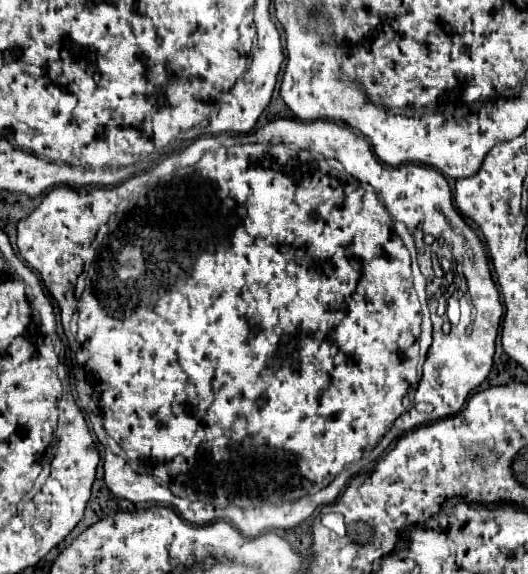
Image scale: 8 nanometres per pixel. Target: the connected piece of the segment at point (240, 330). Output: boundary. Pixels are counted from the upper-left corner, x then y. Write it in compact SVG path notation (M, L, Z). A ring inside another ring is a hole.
M279 118L279 119L275 119L275 120L274 120L274 122L270 122L270 124L266 124L266 126L264 126L264 128L260 128L260 130L256 130L256 132L252 132L252 134L246 134L246 136L242 136L242 138L240 138L240 140L242 140L242 142L248 142L248 144L236 144L236 141L235 141L235 139L234 139L234 138L233 138L233 137L232 137L232 136L231 136L231 135L230 135L230 134L227 134L227 133L223 133L223 134L219 134L219 135L215 135L215 136L198 136L198 138L192 138L192 140L186 140L186 142L182 142L182 140L180 140L180 142L176 142L176 144L174 144L174 146L172 146L172 148L166 148L166 150L164 150L164 152L160 152L160 154L150 154L150 152L148 152L148 160L146 160L146 162L138 162L138 164L134 164L134 166L130 166L130 168L108 168L108 170L84 170L84 178L86 178L86 180L88 180L88 182L86 182L86 184L92 184L92 186L86 186L86 188L82 188L82 190L74 190L74 188L72 188L72 186L68 186L68 184L60 184L60 186L52 186L52 188L48 188L48 189L51 189L51 190L50 190L50 192L48 192L48 194L46 194L46 196L44 196L44 200L42 200L42 204L40 204L40 206L38 206L38 208L36 208L36 210L34 210L34 212L32 212L32 214L30 214L30 216L26 216L26 218L24 218L24 220L20 220L20 222L18 222L18 242L16 242L16 244L18 244L18 252L20 252L20 256L22 256L22 258L24 258L24 260L26 260L26 262L28 262L28 264L30 264L30 266L32 266L32 268L34 268L34 270L36 270L36 272L38 272L38 274L40 274L40 280L42 280L42 282L44 282L44 278L46 278L46 290L48 290L48 292L50 292L50 294L52 294L52 298L54 298L54 300L56 300L56 302L58 302L58 306L60 306L60 320L62 320L62 326L64 326L64 334L66 334L66 338L68 338L68 342L72 342L72 340L74 340L74 342L78 342L78 344L74 344L74 348L76 348L76 350L74 350L74 354L72 354L72 356L74 356L74 368L72 368L72 376L74 376L74 386L76 386L76 394L78 394L78 398L80 398L80 406L82 406L82 410L84 410L84 414L86 414L86 416L87 416L87 418L88 418L88 420L89 420L89 423L90 423L90 425L91 425L91 427L92 427L92 430L93 430L93 432L94 432L94 434L95 434L95 436L96 436L96 438L97 438L97 440L98 440L98 442L99 442L99 443L101 443L101 444L104 444L104 448L106 448L106 464L104 464L104 482L106 482L106 486L108 486L108 490L110 490L110 492L112 492L112 494L114 494L114 496L116 496L116 498L124 498L124 500L130 500L130 502L134 502L134 504L138 504L138 502L162 502L162 504L168 504L168 506L170 506L170 508L174 508L174 510L176 510L176 512L178 512L178 514L180 514L180 516L182 516L182 518L184 518L184 520L188 520L188 522L192 522L192 524L208 524L208 522L212 522L212 520L216 520L216 514L214 514L214 512L208 512L208 516L198 516L198 512L200 512L200 510L202 510L202 508L190 508L190 502L202 502L202 504L204 504L204 506L210 506L210 508L226 508L226 506L228 506L228 510L226 510L226 512L228 512L228 522L230 522L230 524L234 524L234 526L236 526L236 528L238 528L238 530L240 530L240 532L242 532L242 534L244 534L244 536L248 536L248 538L254 538L254 536L258 536L258 534L260 534L260 532L268 532L268 530L274 530L274 528L276 528L276 530L280 530L280 528L282 528L282 530L288 530L288 528L292 528L292 512L296 512L296 524L298 524L298 522L302 522L302 520L306 520L306 518L308 518L308 516L310 516L310 514L312 514L312 512L314 512L314 510L316 510L316 508L318 508L318 506L324 506L324 504L332 504L332 502L334 502L334 500L336 500L336 496L338 496L338 494L340 494L340 490L342 490L342 486L344 486L344 482L348 482L348 476L354 476L354 474L350 474L350 472L348 472L348 468L346 468L346 466L348 466L348 464L350 464L350 466L352 466L352 462L356 462L356 460L360 460L360 456L364 456L364 454L366 454L366 452L370 452L370 450L372 450L372 448L374 448L374 446L376 446L376 444L378 444L378 442L380 442L380 436L384 436L384 432L388 432L388 428L390 428L390 426L392 426L392 424L394 424L394 420L396 420L396 418L398 418L398 417L399 417L399 416L400 416L400 415L401 415L401 414L402 414L402 413L404 413L404 412L406 412L406 411L407 411L407 410L408 410L408 409L409 409L409 408L410 408L410 407L411 407L411 406L412 406L412 405L413 405L413 402L414 402L414 406L415 406L415 407L413 407L413 409L415 409L415 410L410 410L410 412L408 412L408 416L404 416L404 424L402 424L402 426L392 426L392 430L390 430L390 432L388 432L388 434L386 434L386 436L384 436L384 440L382 440L382 442L380 442L380 444L378 444L378 446L376 446L376 448L374 448L374 450L372 450L372 454L370 454L370 456L368 456L368 458L364 458L364 460L362 460L362 464L368 464L368 462L372 462L372 460L376 460L376 458L378 458L378 456L380 456L380 454L382 454L382 450L384 450L384 448L388 448L388 444L390 444L390 442L392 442L392 440L394 440L394 438L398 438L398 436L396 436L396 434L398 434L398 432L404 432L404 430L410 430L410 428L414 428L414 424L418 424L418 426L422 426L422 424L424 424L424 422L432 422L432 420L442 420L442 418L446 418L446 416L452 416L452 414L456 414L456 412L460 412L460 410L462 410L462 406L464 406L464 402L466 402L466 398L468 398L468 394L470 394L470 392L472 392L472 390L474 390L474 388L478 388L478 386L480 386L480 384L482 384L482 382L484 382L484 380L486 380L486 376L488 376L488 374L490 374L490 370L492 370L492 356L494 356L494 344L496 344L496 336L498 336L498 326L500 326L500 318L502 318L502 304L500 304L500 296L498 296L498 288L496 288L496 284L494 284L494 280L492 280L492 272L490 272L490 266L488 266L488 258L486 258L486 252L484 252L484 246L482 246L482 240L480 240L480 238L478 238L478 234L476 234L476 232L474 232L474 230L472 230L472 228L470 228L470 226L468 226L468 224L466 224L466 220L464 220L464 218L462 218L462 214L460 214L460 212L458 212L458 210L457 210L457 208L456 208L456 207L455 207L455 205L454 205L454 204L452 204L452 192L450 192L450 186L448 186L448 182L446 182L446 178L444 178L444 176L442 176L442 174L440 174L440 172L436 172L436 170L432 170L432 168L426 168L426 166L420 166L420 164L402 164L402 166L396 166L396 168L392 168L392 166L386 166L386 164L382 164L382 162L380 162L380 160L378 160L378 158L376 158L376 156L374 156L374 152L372 152L372 148L370 148L370 144L368 144L368 142L366 142L366 140L364 140L364 138L362 138L362 136L358 136L358 134L354 134L354 132L352 132L352 130L350 130L350 128L344 128L344 126L340 126L340 124L336 124L336 122L330 122L330 120L324 120L324 119L318 119L318 120L312 120L312 122L302 122L302 120L297 120L297 119L294 119L294 118ZM312 152L318 152L318 154L322 154L322 156L324 156L324 158L336 158L336 160L340 160L340 164L344 164L344 168L346 168L346 172L348 172L348 174L352 174L352 176L354 176L354 178L356 178L356 180L352 180L352 176L348 176L348 174L346 174L346 172L338 172L338 170L336 170L336 168L330 168L330 164L328 164L328 162L326 162L326 160L320 160L320 158L316 158L316 156L314 156L314 154L312 154ZM384 206L386 206L386 208L388 208L388 212L392 212L392 218L396 218L396 220L400 220L400 222L404 222L404 224L406 224L406 228L408 228L408 230L410 230L410 232L408 232L408 230L406 230L406 228L404 228L404 224L400 224L400 222L394 222L394 224L396 224L396 230L394 230L394 224L392 224L392 218L390 218L390 216L388 216L388 212L384 212ZM426 234L432 234L432 236L442 236L442 238L444 238L444 240L446 240L446 242L448 242L448 244L450 244L450 246L452 246L452 256L454 256L454 260L456 260L456 264L458 264L458 268L460 268L460 272L462 272L462 276L464 276L464 278L466 278L466 298L462 298L462 300L460 300L460 308L462 308L462 316L460 316L460 322L458 322L458 324L450 324L450 322L448 322L448 316L446 316L446 308L444 308L444 306L446 306L446 302L444 302L444 300L446 300L446 298L444 298L444 294L442 294L442 290L444 290L444 286L442 286L442 288L440 288L440 282L432 282L432 280L436 280L436 276L434 276L434 272L432 272L432 270L434 270L434 268L430 268L430 264L432 264L432 262L430 262L430 260L426 260L426 244L424 244L424 236L426 236ZM83 272L84 272L84 276L86 276L86 288L84 288L84 292L82 292L82 296L80 296L80 298L78 298L78 300L77 300L77 298L76 298L76 296L75 296L75 290L76 290L76 288L81 288L81 287L79 287L79 286L78 286L78 284L82 284L82 283L80 283L80 282L81 282L81 281L80 281L80 280L81 280L81 279L80 279L80 277L81 277L81 276L82 276L82 273L83 273ZM74 312L76 312L76 336L72 336L72 334L70 334L70 320L72 320L72 316L73 316L73 314L74 314ZM108 436L110 436L110 438L112 438L112 440L114 440L114 442L116 442L116 444L118 444L118 446L120 446L120 448L122 448L122 450L124 450L124 452L126 452L126 456L128 456L128 458L130 458L130 460L146 460L146 462L152 462L152 464L154 464L154 466L146 466L146 470L144 470L144 472L146 472L146 474L138 474L138 472L134 472L134 470L132 470L132 468L130 468L130 464L128 464L128 462L126 462L126 460L124 460L124 458L120 458L120 456L116 456L116 454L112 454L112 452L110 452L110 448L108 448ZM276 468L280 468L280 472L292 472L292 476L300 476L300 482L301 482L301 487L302 487L302 488L303 488L303 489L304 489L304 491L305 491L305 492L302 492L302 490L298 490L298 492L296 492L296 490L294 490L294 488L292 488L292 476L284 476L284 480L280 480L280 486L278 486L278 490L276 490L276 480L268 480L268 476L270 476L270 474L272 474L272 476L280 476L280 472L276 472Z

